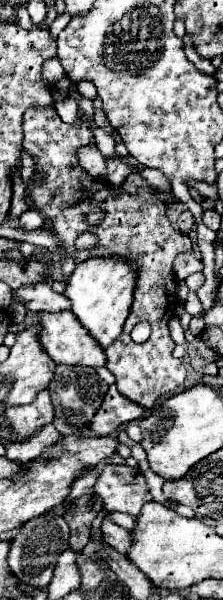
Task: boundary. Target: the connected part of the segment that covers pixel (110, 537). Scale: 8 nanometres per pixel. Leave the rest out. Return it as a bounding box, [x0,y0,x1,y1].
[102,520,132,554]

